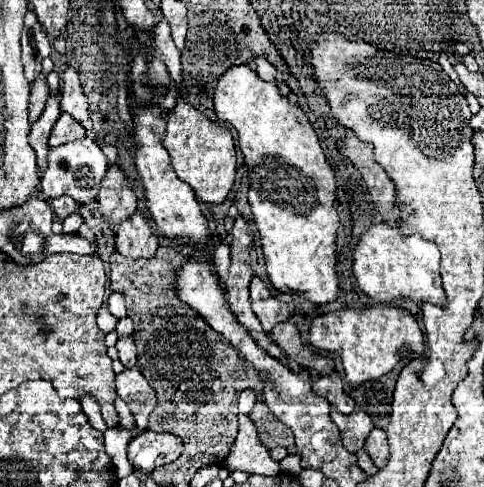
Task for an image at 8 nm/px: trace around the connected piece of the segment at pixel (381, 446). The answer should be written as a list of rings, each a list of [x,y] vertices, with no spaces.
[[[375,427],[369,437],[365,439],[365,451],[369,453],[369,457],[373,459],[373,463],[377,465],[377,469],[383,469],[387,459],[389,459],[389,447],[387,447],[387,437],[385,431]]]

